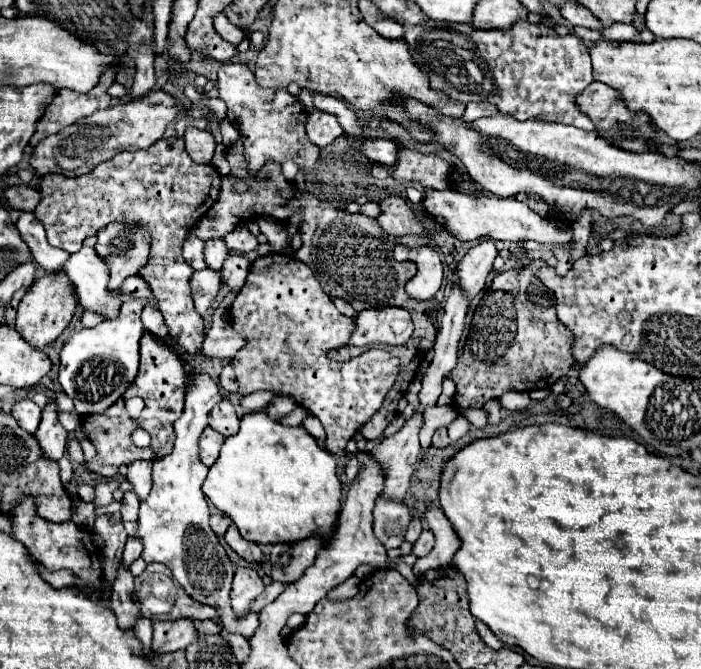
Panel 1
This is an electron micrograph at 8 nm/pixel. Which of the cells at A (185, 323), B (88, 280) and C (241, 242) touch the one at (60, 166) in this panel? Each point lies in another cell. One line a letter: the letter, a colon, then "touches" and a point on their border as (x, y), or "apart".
A: touches (99, 163)
B: apart
C: apart

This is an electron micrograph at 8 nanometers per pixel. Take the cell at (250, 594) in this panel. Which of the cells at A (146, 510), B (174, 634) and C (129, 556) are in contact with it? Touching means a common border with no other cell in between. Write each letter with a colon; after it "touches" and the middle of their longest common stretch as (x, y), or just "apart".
A: touches (229, 594)
B: apart
C: apart

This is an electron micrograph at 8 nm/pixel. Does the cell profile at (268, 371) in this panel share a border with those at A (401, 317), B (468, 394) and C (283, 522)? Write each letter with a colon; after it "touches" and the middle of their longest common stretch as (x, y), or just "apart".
A: touches (352, 331)
B: apart
C: touches (287, 396)

